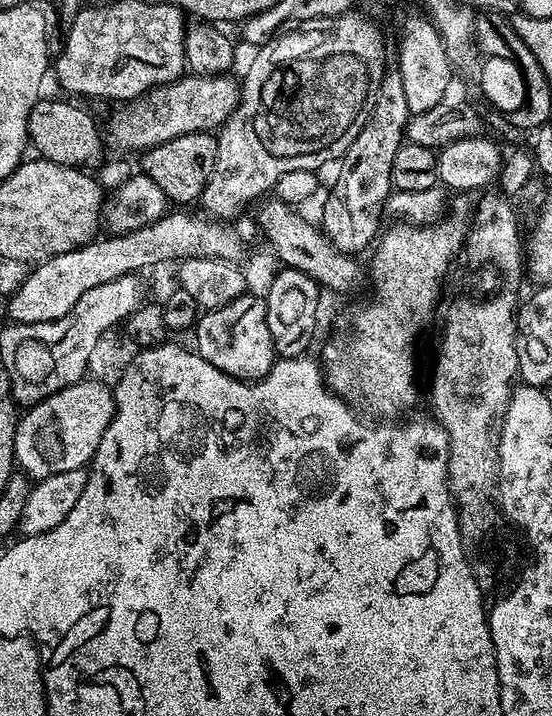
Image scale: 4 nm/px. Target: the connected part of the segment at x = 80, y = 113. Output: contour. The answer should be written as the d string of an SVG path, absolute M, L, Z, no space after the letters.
M41 97L28 115L27 130L29 143L37 151L35 153L41 159L55 164L90 168L103 157L101 131L99 134L93 118L86 111L70 102Z

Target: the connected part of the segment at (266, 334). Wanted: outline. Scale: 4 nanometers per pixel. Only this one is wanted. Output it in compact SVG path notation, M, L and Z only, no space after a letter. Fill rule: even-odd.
M245 294L234 298L232 302L221 308L205 311L194 325L195 332L195 351L199 352L202 358L206 358L210 366L218 366L222 374L255 382L276 365L278 357L274 350L274 338L270 338L270 326L266 326L263 295Z

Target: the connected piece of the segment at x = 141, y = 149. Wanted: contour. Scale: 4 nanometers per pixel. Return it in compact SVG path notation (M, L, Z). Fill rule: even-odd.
M185 74L173 84L163 84L147 95L127 101L108 120L107 143L112 143L120 154L143 154L179 136L220 129L240 101L240 84L234 77L232 74Z

